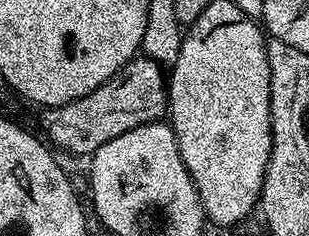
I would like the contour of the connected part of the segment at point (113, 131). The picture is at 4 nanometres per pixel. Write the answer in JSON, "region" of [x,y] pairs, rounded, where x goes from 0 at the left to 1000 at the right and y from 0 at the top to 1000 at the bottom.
{"region":[[[443,233],[405,267],[366,326],[343,335],[330,369],[291,386],[291,403],[265,403],[265,419],[239,419],[191,453],[146,458],[133,475],[142,483],[129,496],[129,530],[142,542],[139,576],[184,636],[223,631],[233,648],[294,657],[317,640],[317,623],[330,623],[330,606],[356,606],[356,589],[382,589],[382,572],[434,538],[521,508],[544,458],[534,297],[508,258]]]}

